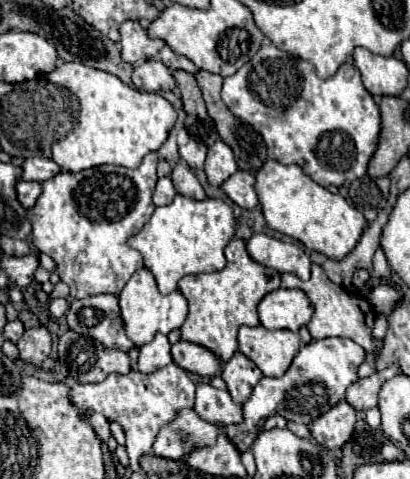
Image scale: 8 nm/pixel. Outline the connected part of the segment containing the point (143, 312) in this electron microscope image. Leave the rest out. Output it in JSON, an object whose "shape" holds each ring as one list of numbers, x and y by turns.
{"shape":[[140,269,130,277,122,293,118,295,118,305,120,305,120,317,124,321,124,331,128,339,138,347,150,343,154,339,154,333,168,335,172,329,180,329,188,315,188,303,184,295,180,291,174,291,170,295,158,293,156,281,148,269]]}

